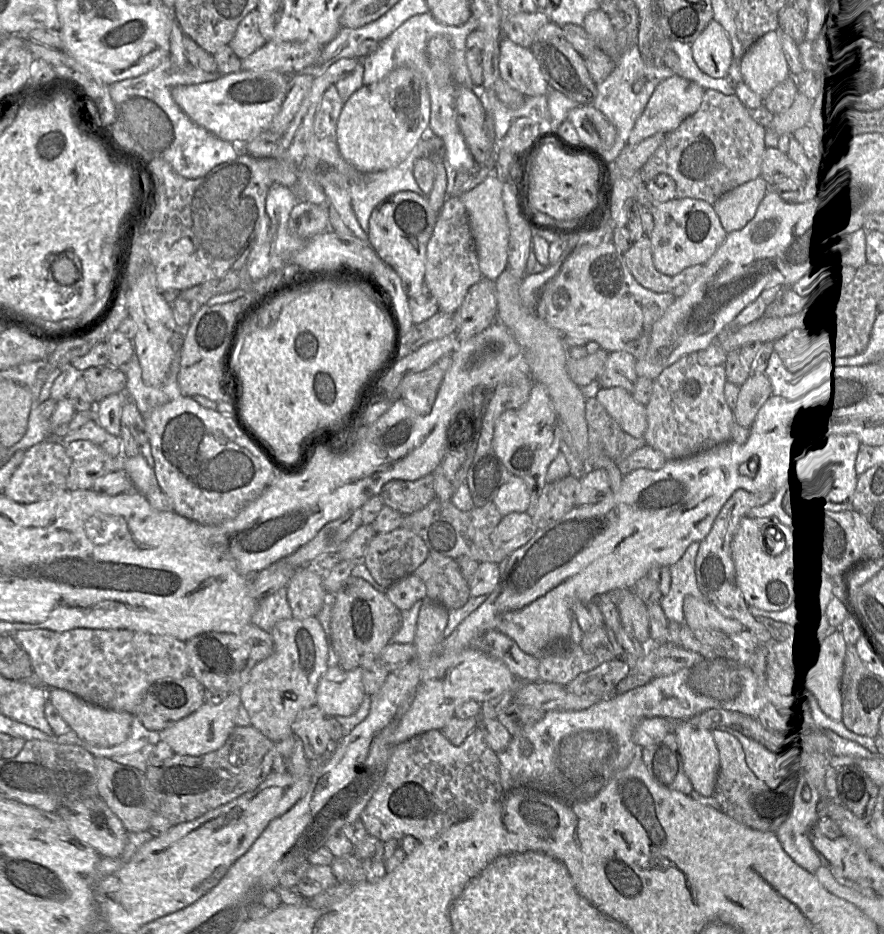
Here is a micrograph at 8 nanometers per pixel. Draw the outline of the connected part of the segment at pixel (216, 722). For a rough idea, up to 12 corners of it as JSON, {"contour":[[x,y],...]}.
{"contour":[[240,693],[205,703],[160,732],[175,754],[220,749],[236,726]]}

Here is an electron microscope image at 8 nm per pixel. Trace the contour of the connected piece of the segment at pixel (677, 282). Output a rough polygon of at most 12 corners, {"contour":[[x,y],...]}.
{"contour":[[641,209],[645,236],[624,255],[639,284],[657,293],[684,295],[704,264],[669,276],[653,261],[654,217]]}

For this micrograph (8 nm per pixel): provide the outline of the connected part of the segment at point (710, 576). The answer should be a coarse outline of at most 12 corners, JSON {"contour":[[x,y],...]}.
{"contour":[[734,491],[700,542],[696,582],[721,614],[758,638],[772,635],[737,585],[731,544],[769,491]]}

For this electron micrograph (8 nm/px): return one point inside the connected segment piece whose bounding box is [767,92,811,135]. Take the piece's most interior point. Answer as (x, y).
(798, 115)

